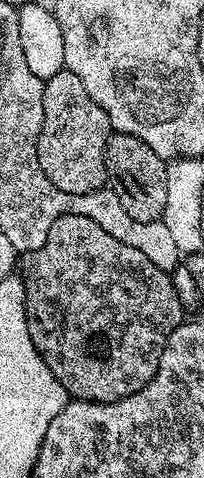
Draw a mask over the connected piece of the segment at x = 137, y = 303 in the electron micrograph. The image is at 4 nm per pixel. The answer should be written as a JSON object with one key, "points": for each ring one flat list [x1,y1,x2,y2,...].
{"points":[[73,213,58,218,46,235,46,243,38,251,27,254,23,261,18,276,24,280,30,339,34,339,38,355,42,355,46,367,62,383,69,398,105,403,121,401,142,391,154,379,170,335,186,317,186,308,179,302,169,274,154,267,142,251,126,247,114,235,102,231,94,219]]}

